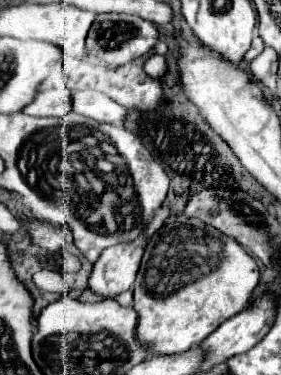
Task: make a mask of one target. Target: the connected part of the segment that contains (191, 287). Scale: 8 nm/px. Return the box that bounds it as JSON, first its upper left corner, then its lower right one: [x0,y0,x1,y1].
[134,216,260,354]

